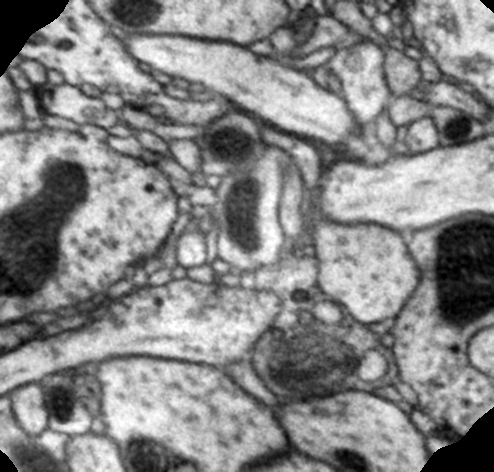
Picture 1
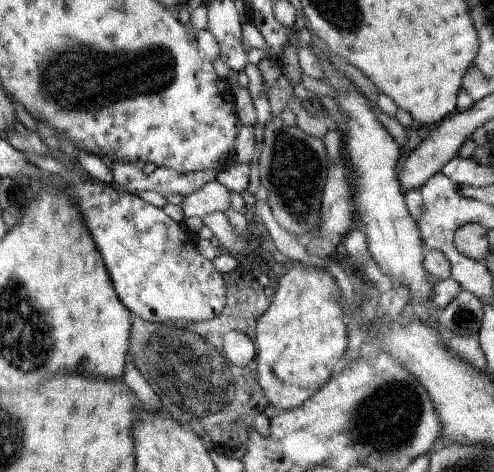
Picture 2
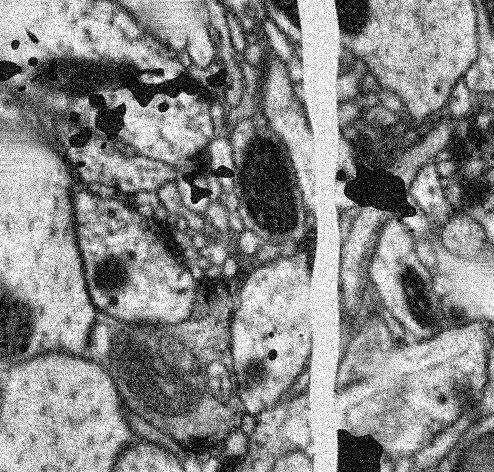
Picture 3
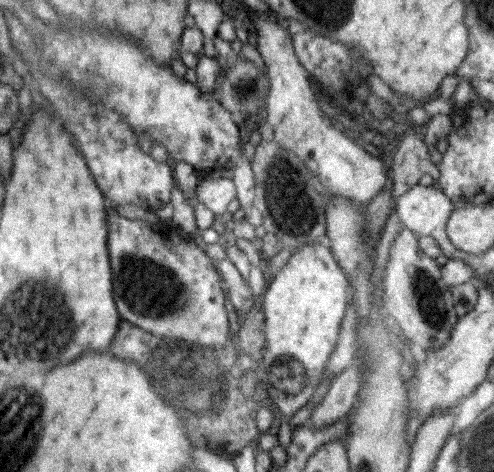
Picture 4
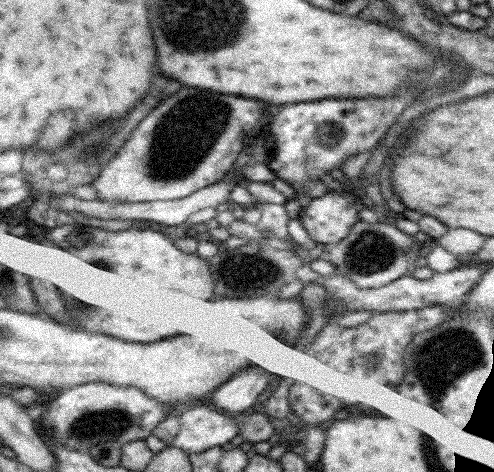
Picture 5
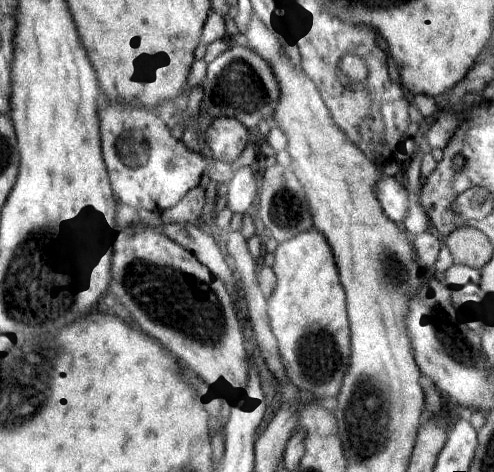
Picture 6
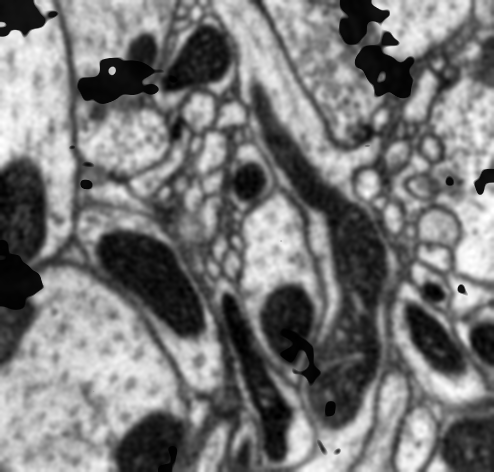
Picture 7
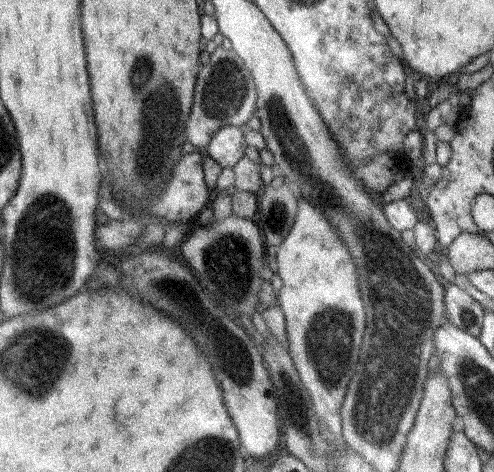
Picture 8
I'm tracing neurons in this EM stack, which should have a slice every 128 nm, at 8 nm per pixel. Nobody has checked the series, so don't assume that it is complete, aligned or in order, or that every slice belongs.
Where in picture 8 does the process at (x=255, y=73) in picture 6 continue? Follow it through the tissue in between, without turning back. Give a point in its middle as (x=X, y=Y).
(x=226, y=95)

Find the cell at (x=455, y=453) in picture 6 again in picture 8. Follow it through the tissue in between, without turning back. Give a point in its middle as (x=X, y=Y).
(x=462, y=467)

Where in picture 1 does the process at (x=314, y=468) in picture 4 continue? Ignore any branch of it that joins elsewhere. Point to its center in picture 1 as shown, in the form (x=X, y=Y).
(x=490, y=350)

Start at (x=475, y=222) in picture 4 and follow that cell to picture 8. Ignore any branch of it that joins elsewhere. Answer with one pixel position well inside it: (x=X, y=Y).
(x=470, y=253)

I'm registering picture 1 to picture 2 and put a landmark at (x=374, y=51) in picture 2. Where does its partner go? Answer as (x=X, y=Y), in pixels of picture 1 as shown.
(x=199, y=14)

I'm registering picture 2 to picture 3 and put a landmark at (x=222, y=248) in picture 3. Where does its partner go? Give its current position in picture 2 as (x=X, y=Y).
(x=251, y=251)

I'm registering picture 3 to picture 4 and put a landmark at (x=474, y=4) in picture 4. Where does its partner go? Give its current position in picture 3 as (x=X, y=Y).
(x=490, y=13)

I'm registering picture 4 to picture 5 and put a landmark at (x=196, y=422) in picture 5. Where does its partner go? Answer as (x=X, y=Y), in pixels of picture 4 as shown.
(x=412, y=217)

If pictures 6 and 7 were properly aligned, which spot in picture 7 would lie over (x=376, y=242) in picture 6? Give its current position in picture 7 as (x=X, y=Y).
(x=343, y=216)

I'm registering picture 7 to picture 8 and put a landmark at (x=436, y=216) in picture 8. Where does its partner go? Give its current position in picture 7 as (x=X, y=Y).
(x=404, y=192)

